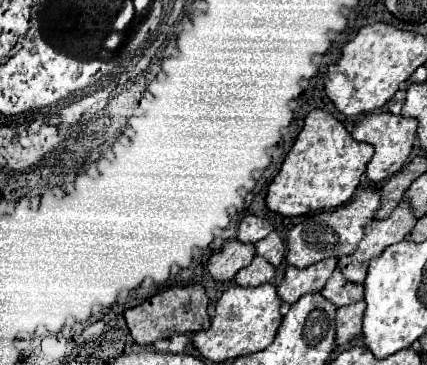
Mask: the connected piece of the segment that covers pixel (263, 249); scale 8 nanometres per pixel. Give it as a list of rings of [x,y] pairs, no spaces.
[[[276,230],[272,234],[268,234],[268,238],[256,242],[254,248],[256,248],[256,256],[266,258],[272,266],[278,266],[282,262],[284,254],[286,254],[286,248],[284,248],[284,244],[282,244],[282,240],[280,240]]]

